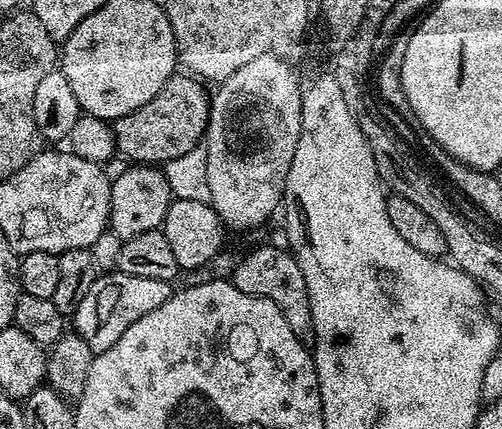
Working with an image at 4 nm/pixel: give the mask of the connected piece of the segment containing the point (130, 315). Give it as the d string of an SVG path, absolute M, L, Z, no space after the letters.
M108 270L97 275L94 286L78 302L78 310L70 317L74 331L89 343L93 354L110 350L142 314L150 314L150 310L158 310L162 302L172 297L174 288L169 281L158 278L138 278L138 274L126 274L119 270Z

